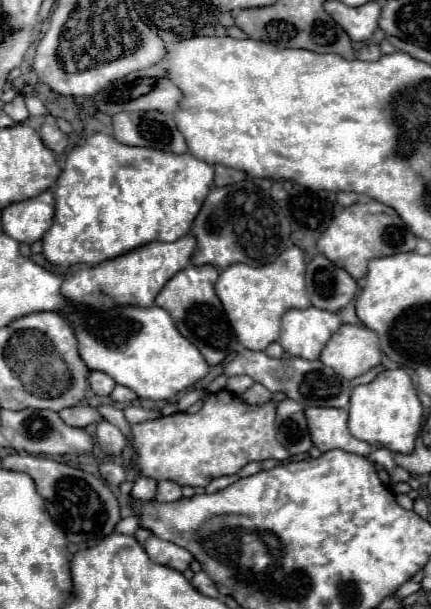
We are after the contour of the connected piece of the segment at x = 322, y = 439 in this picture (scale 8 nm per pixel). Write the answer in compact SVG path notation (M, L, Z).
M307 407L305 417L313 445L325 453L329 449L343 449L357 455L369 455L373 447L355 439L347 429L347 411L333 407Z

